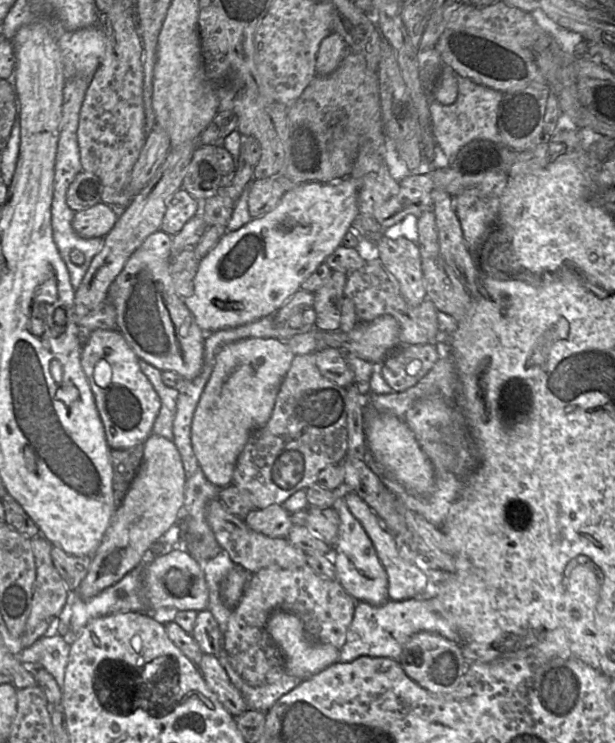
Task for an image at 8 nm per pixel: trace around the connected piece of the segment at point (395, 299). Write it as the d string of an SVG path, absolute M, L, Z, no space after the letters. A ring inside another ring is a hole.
M370 260L362 268L350 273L344 297L353 301L360 323L370 322L382 315L393 316L400 326L399 346L426 344L440 339L439 313L434 303L425 299L420 305L409 305L402 296L397 281L379 260Z

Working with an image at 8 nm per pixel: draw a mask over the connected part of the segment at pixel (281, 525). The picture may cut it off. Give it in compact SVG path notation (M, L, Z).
M282 505L254 509L244 519L252 530L272 538L287 538L293 523L291 515Z

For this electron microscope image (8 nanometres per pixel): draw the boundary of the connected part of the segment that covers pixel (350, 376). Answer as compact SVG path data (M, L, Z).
M327 348L315 354L317 367L331 382L343 388L356 383L355 373L339 349Z

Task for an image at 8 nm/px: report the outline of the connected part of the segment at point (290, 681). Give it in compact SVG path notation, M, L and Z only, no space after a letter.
M224 649L216 657L225 668L231 682L243 695L248 710L267 712L282 696L303 681L288 675L282 667L274 666L267 674L263 685L251 686L233 669Z

